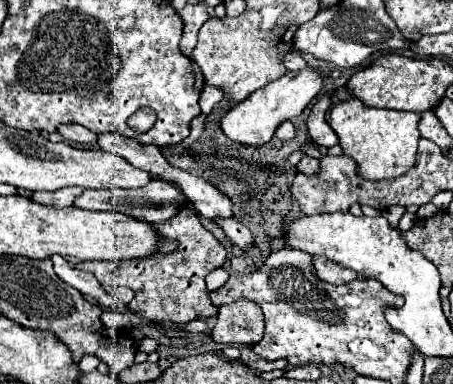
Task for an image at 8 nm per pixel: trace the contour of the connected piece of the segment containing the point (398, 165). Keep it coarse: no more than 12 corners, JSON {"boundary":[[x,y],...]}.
{"boundary":[[359,98],[329,110],[329,126],[365,180],[415,164],[419,114]]}

